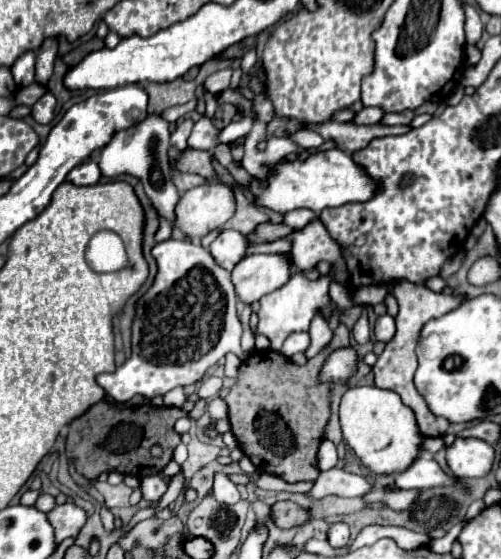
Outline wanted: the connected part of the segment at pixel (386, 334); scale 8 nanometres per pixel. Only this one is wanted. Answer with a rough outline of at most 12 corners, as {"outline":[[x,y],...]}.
{"outline":[[387,313],[377,317],[373,333],[387,343],[395,335],[395,319]]}

